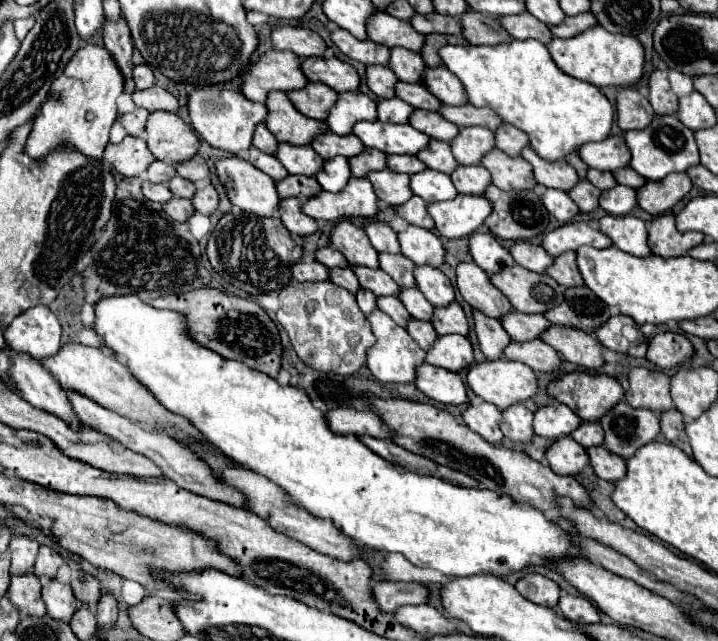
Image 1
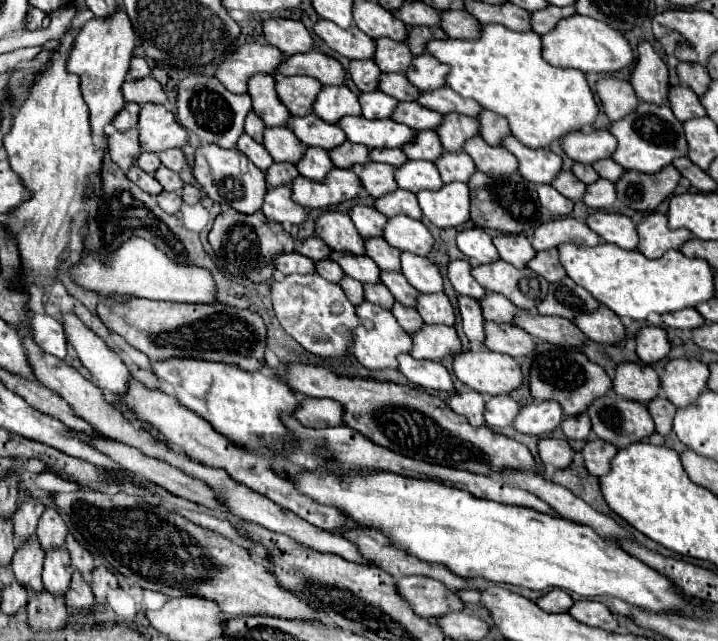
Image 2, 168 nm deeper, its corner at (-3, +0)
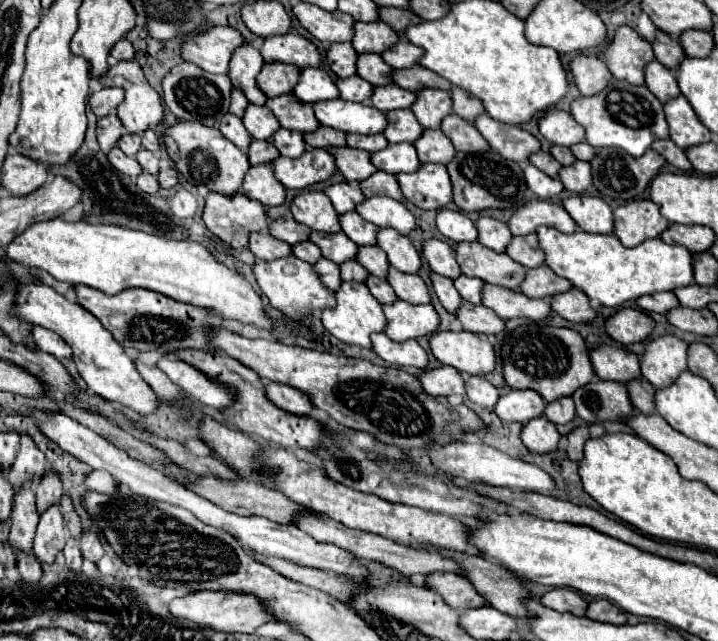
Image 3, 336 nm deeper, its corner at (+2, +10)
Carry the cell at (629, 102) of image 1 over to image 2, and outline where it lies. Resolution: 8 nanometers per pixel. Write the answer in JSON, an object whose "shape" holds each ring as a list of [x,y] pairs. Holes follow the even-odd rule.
{"shape":[[[603,78],[597,82],[597,92],[601,98],[601,108],[609,116],[609,120],[623,120],[639,106],[639,98],[635,96],[631,82],[627,80]]]}

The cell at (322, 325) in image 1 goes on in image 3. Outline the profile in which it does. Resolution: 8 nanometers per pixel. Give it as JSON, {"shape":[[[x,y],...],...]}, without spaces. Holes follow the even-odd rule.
{"shape":[[[286,256],[286,258],[276,258],[276,260],[256,260],[254,264],[254,276],[260,286],[260,290],[268,296],[270,304],[278,310],[282,310],[290,318],[304,318],[308,314],[316,314],[328,306],[334,306],[334,292],[324,290],[324,284],[312,270],[308,262],[298,260],[296,256]]]}

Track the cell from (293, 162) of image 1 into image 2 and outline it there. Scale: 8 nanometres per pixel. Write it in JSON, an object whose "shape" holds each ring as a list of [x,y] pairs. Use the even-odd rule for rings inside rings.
{"shape":[[[265,128],[263,146],[269,150],[275,162],[289,162],[297,164],[303,156],[307,146],[289,130],[289,128]]]}

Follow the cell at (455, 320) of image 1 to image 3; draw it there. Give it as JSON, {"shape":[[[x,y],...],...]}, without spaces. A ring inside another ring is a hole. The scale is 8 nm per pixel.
{"shape":[[[390,266],[386,280],[394,288],[394,292],[400,300],[406,300],[412,304],[428,304],[430,302],[428,288],[418,274],[406,274],[406,272],[400,272]]]}

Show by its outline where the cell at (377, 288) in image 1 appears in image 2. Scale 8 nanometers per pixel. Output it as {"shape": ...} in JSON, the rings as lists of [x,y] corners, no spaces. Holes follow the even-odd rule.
{"shape":[[[335,252],[331,256],[331,260],[335,260],[347,272],[347,276],[359,280],[361,284],[379,284],[381,282],[381,270],[373,260],[369,260],[369,256],[357,258],[357,256]]]}

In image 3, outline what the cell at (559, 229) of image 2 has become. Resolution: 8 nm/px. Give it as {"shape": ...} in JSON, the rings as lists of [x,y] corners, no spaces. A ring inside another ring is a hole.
{"shape":[[[530,200],[522,204],[508,220],[508,228],[514,236],[532,234],[536,226],[550,226],[568,234],[578,230],[570,214],[560,204],[550,204],[548,200]]]}

